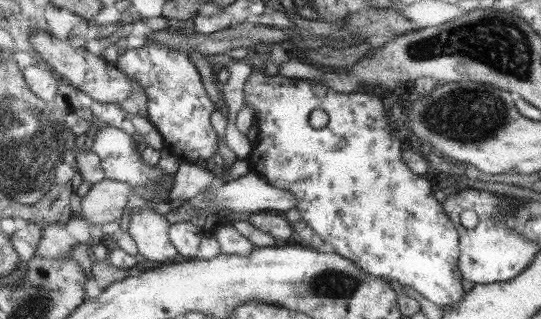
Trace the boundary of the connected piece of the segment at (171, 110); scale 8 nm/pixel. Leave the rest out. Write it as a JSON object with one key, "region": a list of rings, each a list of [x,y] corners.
{"region":[[[149,42],[140,48],[126,49],[115,64],[146,91],[147,117],[163,135],[170,151],[179,161],[199,165],[212,173],[215,168],[214,154],[218,150],[218,134],[210,126],[210,116],[216,108],[206,96],[199,70],[194,68],[186,53],[162,43]]]}

